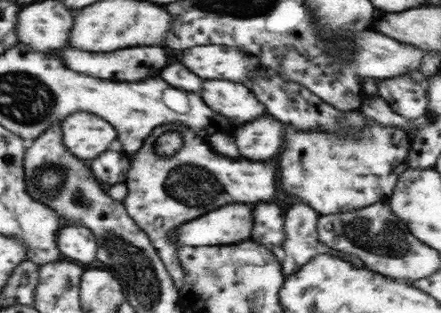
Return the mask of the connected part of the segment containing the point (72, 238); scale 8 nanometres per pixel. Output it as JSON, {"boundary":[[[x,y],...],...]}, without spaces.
{"boundary":[[[67,224],[61,228],[59,245],[62,254],[72,262],[94,262],[99,252],[98,238],[81,224]]]}

